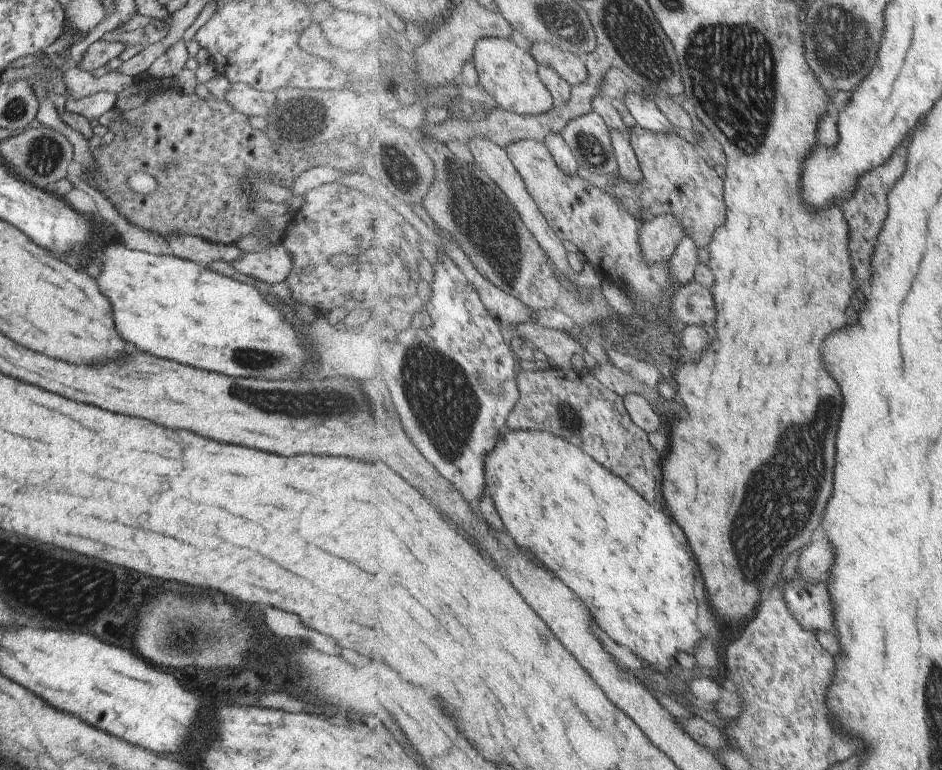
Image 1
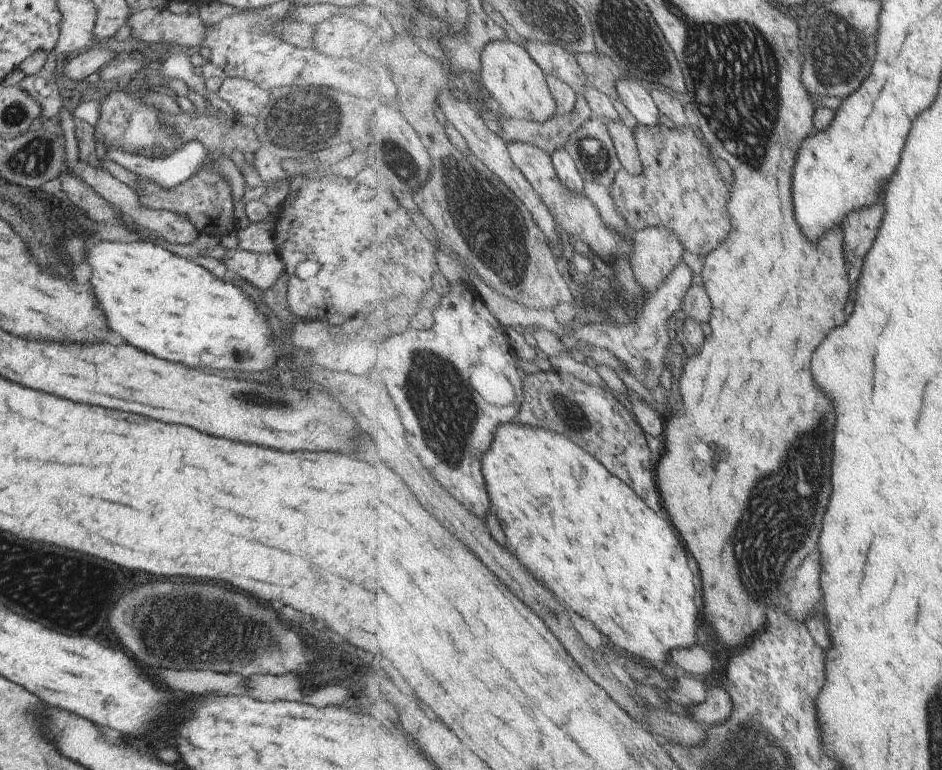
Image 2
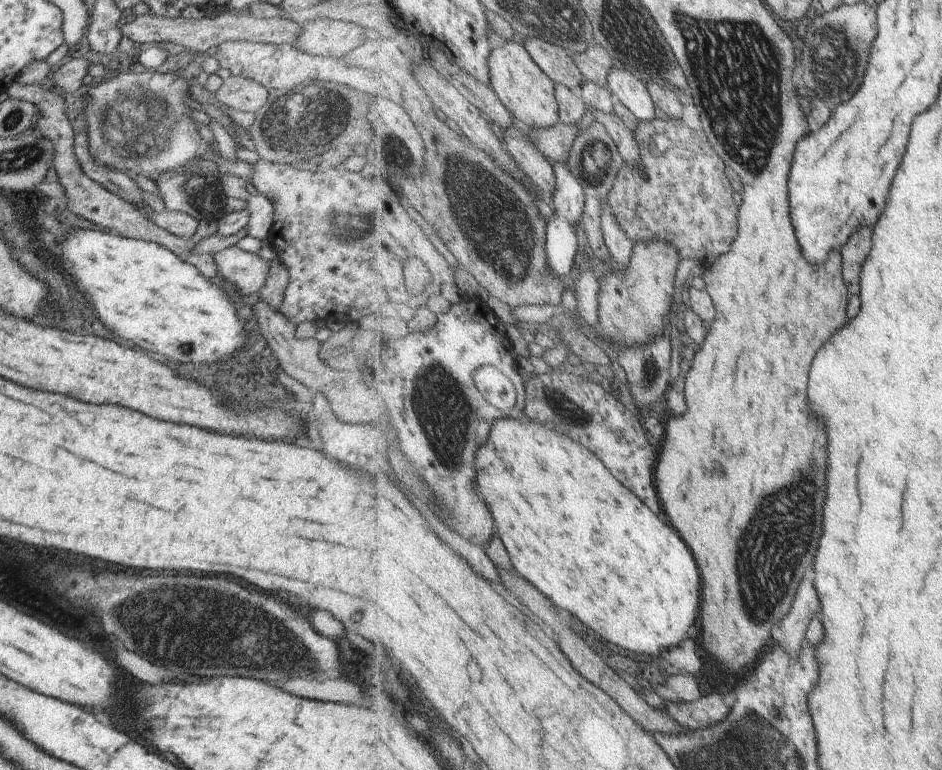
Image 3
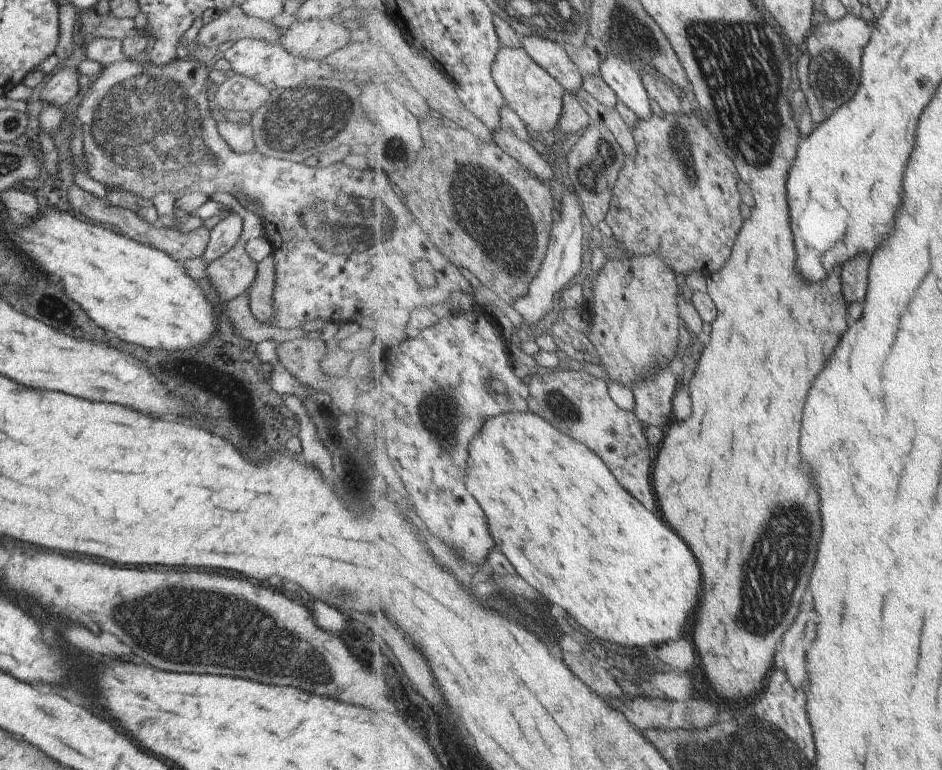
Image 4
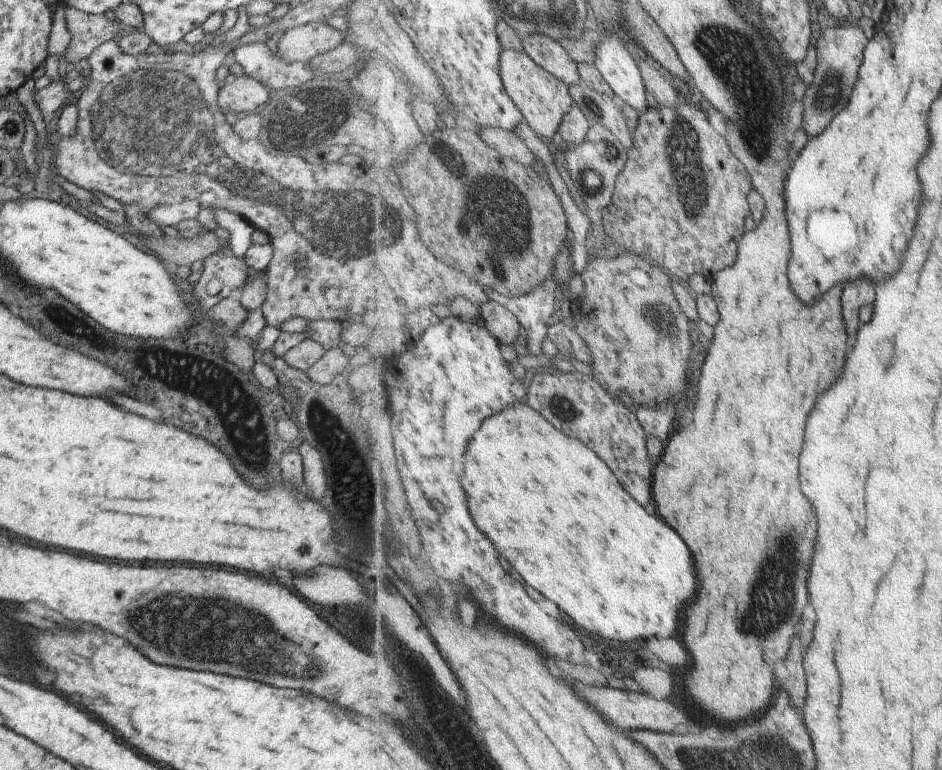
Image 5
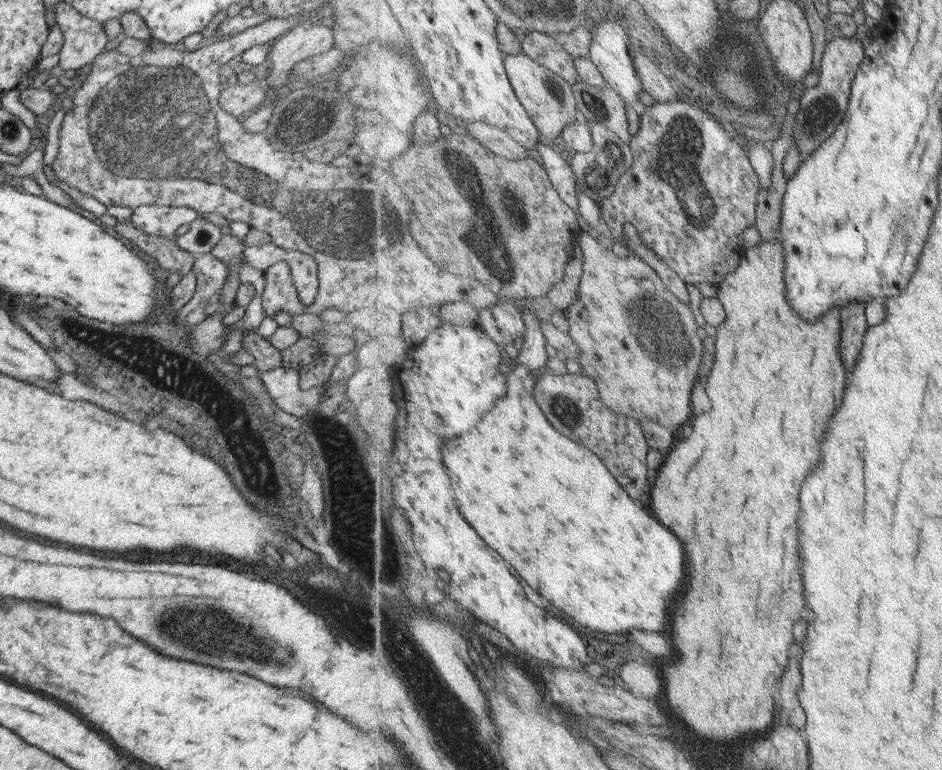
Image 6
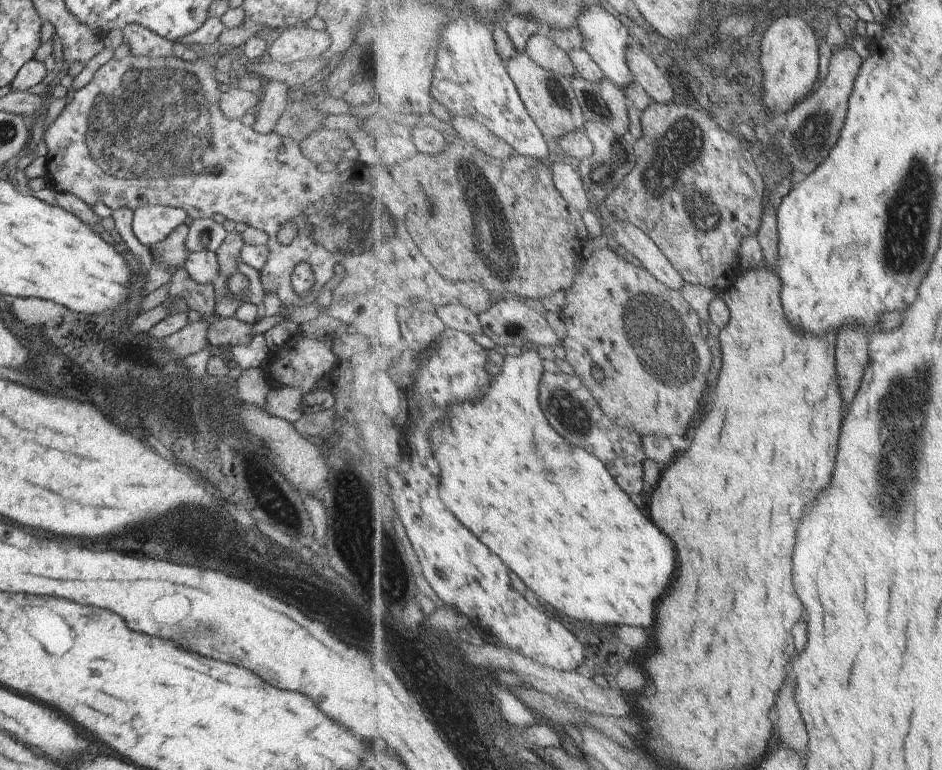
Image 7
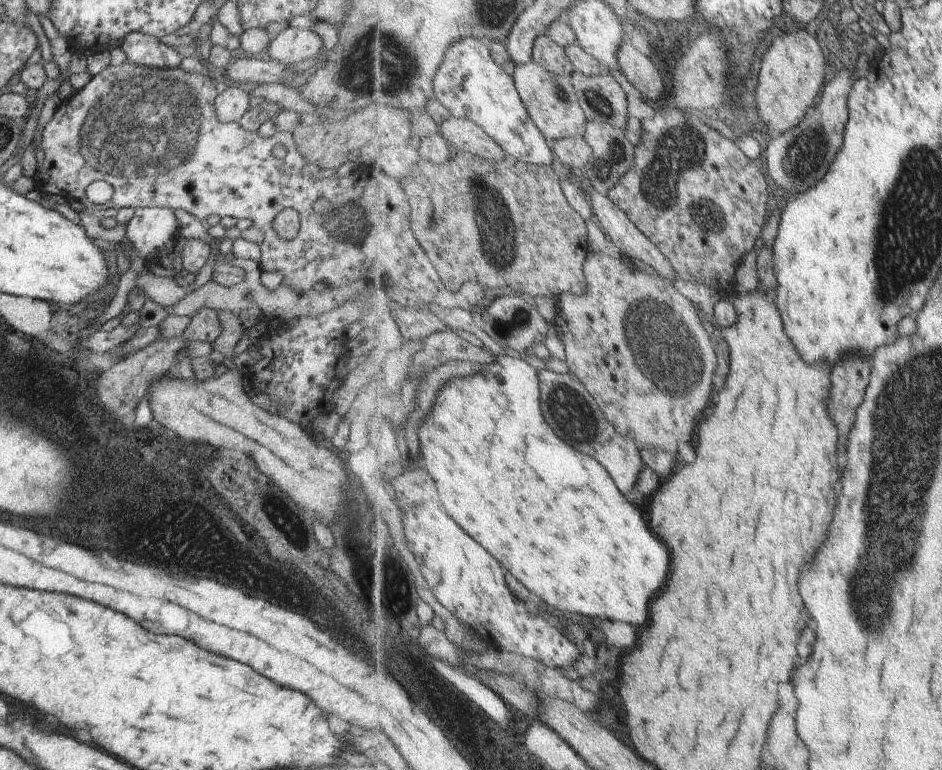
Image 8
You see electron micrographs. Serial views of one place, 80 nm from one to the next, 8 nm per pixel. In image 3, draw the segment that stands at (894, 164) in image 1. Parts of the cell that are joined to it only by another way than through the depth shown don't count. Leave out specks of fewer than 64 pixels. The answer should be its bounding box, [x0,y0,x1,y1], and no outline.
[843,230,873,294]

